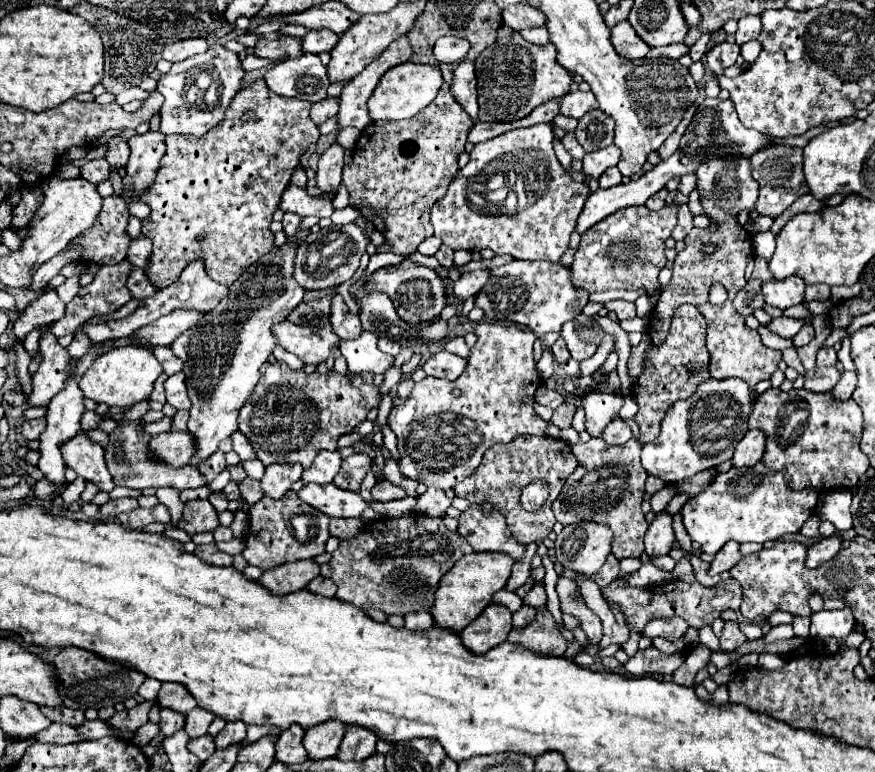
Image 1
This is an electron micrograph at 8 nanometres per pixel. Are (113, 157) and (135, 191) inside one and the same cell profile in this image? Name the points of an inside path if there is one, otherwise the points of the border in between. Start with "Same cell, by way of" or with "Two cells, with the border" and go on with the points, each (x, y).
Two cells, with the border (125, 167), (127, 165), (127, 162), (129, 161), (129, 156), (131, 155), (131, 149), (128, 142)

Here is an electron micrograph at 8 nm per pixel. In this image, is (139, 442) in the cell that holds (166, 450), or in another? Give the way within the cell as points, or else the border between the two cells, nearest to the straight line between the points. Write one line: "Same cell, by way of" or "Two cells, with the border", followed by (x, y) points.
Two cells, with the border (152, 436), (150, 447), (159, 460), (176, 467), (190, 463)

